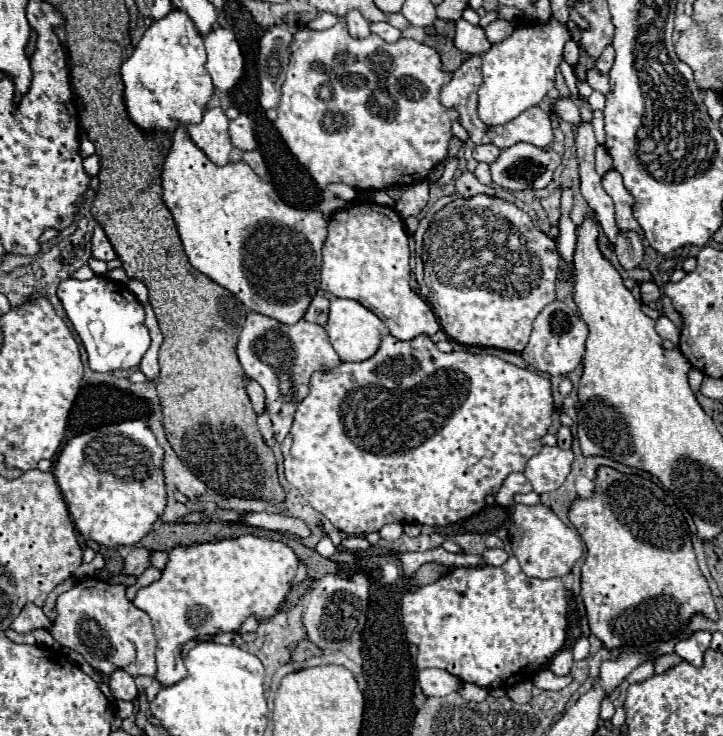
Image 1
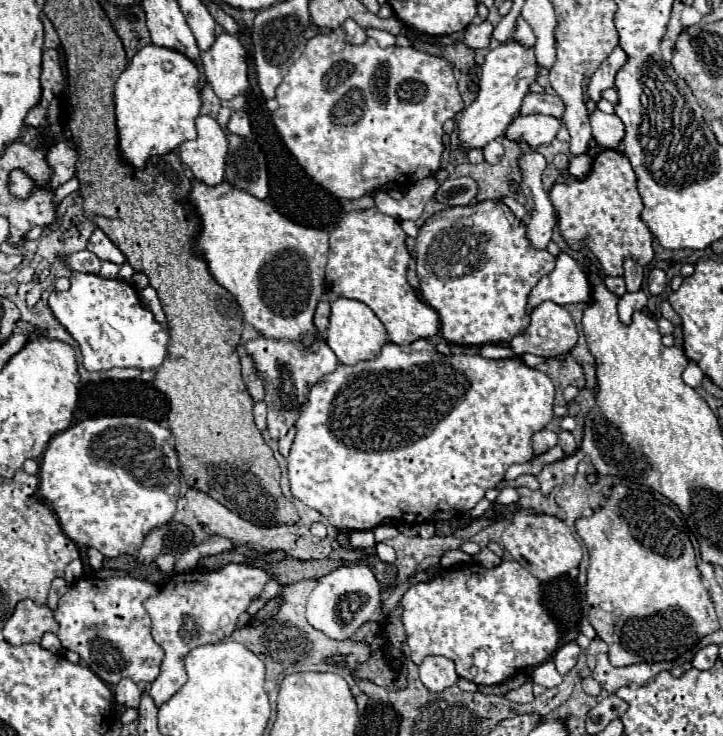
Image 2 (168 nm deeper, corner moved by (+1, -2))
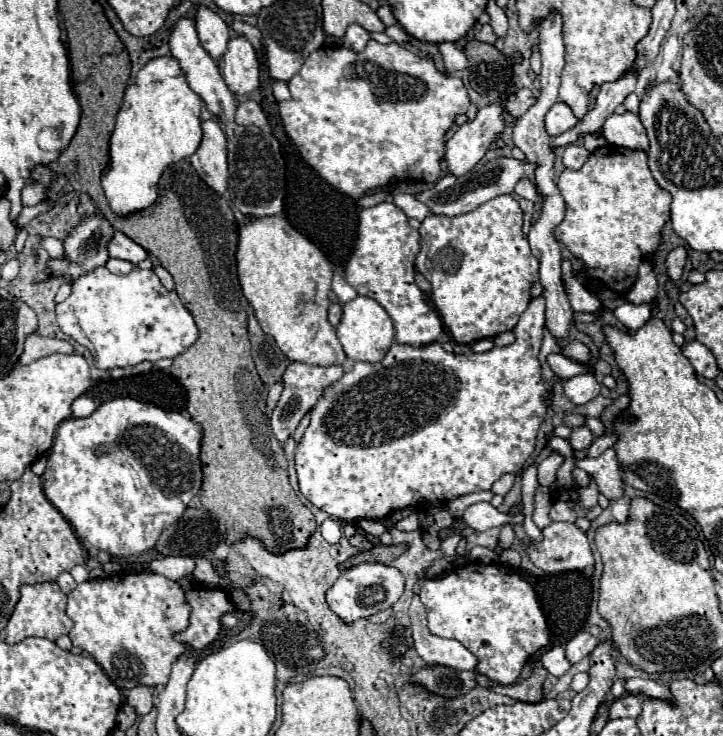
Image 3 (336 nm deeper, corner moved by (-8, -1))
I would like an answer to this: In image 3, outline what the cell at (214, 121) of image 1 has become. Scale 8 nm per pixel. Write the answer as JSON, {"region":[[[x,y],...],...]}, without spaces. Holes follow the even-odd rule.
{"region":[[[214,119],[202,121],[202,143],[190,157],[192,167],[198,171],[202,181],[216,193],[226,191],[228,163],[226,163],[226,139],[220,125]]]}

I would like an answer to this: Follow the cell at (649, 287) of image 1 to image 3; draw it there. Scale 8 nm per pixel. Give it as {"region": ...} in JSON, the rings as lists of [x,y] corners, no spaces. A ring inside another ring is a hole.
{"region":[[[676,247],[676,249],[672,249],[668,253],[668,257],[666,257],[666,271],[668,271],[672,281],[678,281],[682,277],[682,269],[684,269],[686,257],[688,257],[686,247]]]}

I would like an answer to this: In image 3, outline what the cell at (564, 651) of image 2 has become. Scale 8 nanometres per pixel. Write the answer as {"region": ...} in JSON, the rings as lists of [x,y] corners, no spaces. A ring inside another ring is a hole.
{"region":[[[580,631],[576,637],[572,637],[566,643],[566,657],[570,663],[578,663],[580,659],[584,659],[586,655],[590,655],[590,651],[596,647],[598,639],[594,635],[590,635],[588,631]]]}

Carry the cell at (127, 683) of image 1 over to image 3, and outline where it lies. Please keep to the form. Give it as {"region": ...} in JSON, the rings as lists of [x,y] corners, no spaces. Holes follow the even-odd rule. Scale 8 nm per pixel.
{"region":[[[134,687],[126,693],[126,703],[142,717],[146,713],[150,713],[150,709],[154,707],[154,701],[152,701],[152,689],[150,687]]]}

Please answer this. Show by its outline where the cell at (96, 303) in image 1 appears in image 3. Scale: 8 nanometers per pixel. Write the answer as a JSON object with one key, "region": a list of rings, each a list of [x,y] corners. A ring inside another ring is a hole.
{"region":[[[98,267],[96,271],[72,283],[72,293],[66,301],[56,305],[56,315],[62,333],[84,345],[92,353],[94,365],[98,369],[116,369],[138,365],[142,361],[176,357],[184,353],[190,345],[194,345],[198,339],[198,327],[194,323],[194,317],[182,305],[178,293],[166,289],[152,269],[134,267],[128,275],[114,275],[106,267]]]}

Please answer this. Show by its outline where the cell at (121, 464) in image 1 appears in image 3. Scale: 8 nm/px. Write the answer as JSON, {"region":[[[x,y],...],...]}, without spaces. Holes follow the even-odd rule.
{"region":[[[118,397],[118,399],[102,403],[90,417],[84,417],[84,419],[70,417],[70,419],[60,423],[60,427],[54,435],[54,445],[48,453],[48,467],[42,475],[42,489],[44,489],[44,495],[50,499],[50,503],[70,521],[72,529],[76,531],[76,535],[84,543],[90,543],[92,547],[96,547],[100,551],[106,551],[114,557],[134,557],[134,555],[140,555],[140,553],[152,549],[156,545],[162,529],[176,523],[182,517],[184,509],[188,507],[190,499],[194,495],[198,495],[200,485],[202,485],[200,443],[202,443],[202,427],[192,417],[186,417],[180,411],[166,411],[162,407],[156,407],[152,403],[144,403],[144,401],[138,401],[138,399],[132,399],[132,397]]]}

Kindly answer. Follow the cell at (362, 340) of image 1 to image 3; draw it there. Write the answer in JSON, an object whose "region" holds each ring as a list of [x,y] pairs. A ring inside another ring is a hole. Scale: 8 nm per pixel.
{"region":[[[358,295],[354,301],[344,305],[344,315],[340,325],[336,327],[336,333],[344,347],[346,357],[352,361],[366,361],[366,363],[382,361],[390,345],[394,343],[394,325],[390,315],[374,299],[362,295]]]}

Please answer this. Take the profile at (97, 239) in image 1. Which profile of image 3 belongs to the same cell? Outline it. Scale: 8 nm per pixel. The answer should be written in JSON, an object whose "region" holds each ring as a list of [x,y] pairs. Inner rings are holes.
{"region":[[[116,233],[114,239],[110,241],[108,245],[108,251],[110,251],[110,257],[116,257],[116,259],[124,259],[124,261],[130,261],[130,263],[140,263],[142,259],[148,257],[148,251],[144,247],[140,247],[138,243],[134,243],[130,237],[126,237],[124,233]]]}

